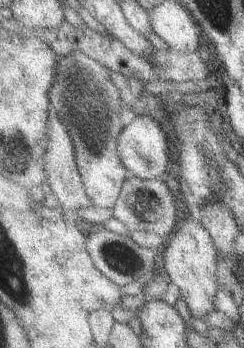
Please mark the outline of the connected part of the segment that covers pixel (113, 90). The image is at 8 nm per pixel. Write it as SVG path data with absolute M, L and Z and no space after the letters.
M74 52L69 56L58 56L56 77L49 93L52 105L54 105L54 101L60 103L60 107L56 107L60 110L56 111L54 117L62 121L64 127L68 129L68 133L70 133L70 139L72 139L76 150L77 165L83 177L87 194L93 201L94 206L106 207L106 209L115 206L128 178L136 177L123 164L117 150L118 136L125 128L122 125L122 119L120 119L120 113L122 113L124 107L123 97L121 96L122 90L114 85L114 81L110 79L110 72L111 69L108 66L102 65L98 60L87 56L84 52Z

